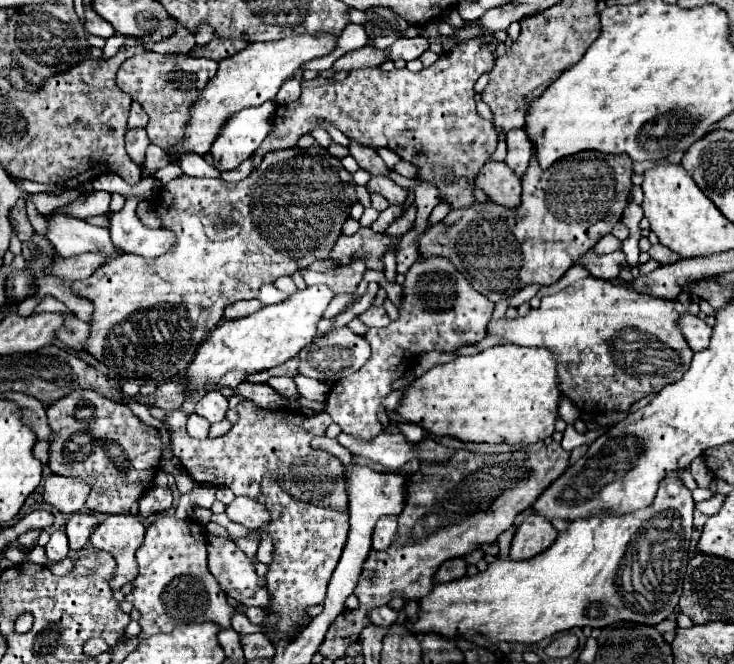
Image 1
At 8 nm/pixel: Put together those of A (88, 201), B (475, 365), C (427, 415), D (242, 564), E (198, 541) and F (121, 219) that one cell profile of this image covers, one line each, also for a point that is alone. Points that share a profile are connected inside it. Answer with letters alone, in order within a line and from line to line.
A
B C
D
E
F

